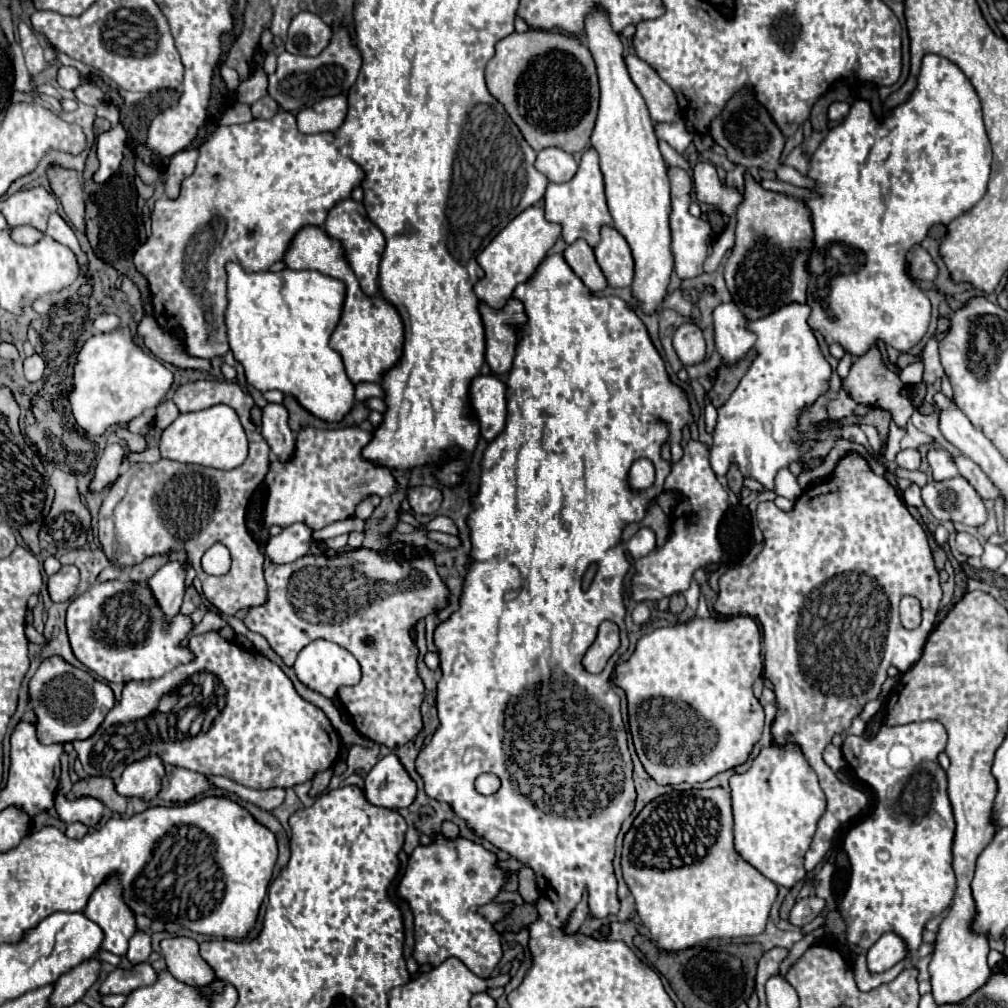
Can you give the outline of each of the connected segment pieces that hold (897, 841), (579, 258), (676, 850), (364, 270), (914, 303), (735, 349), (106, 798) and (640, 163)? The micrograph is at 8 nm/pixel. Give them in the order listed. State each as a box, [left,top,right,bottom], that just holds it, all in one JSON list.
[[839,721,955,951],[563,239,607,293],[621,787,777,951],[325,199,385,295],[805,53,991,355],[713,301,757,363],[67,777,127,813],[585,13,673,313]]

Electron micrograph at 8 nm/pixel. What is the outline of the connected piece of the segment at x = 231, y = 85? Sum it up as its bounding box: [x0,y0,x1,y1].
[221,65,239,91]

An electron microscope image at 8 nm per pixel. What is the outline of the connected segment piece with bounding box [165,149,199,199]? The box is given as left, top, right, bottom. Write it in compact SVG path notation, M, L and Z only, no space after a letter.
M183 149L171 157L167 167L167 183L165 183L167 197L175 199L179 195L179 183L183 177L193 173L197 155L199 155L199 149Z

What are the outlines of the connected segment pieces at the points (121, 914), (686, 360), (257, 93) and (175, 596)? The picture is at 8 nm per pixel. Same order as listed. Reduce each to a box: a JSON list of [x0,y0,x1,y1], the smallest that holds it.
[[83,875,135,955],[673,323,705,365],[237,67,267,105],[149,561,185,625]]

